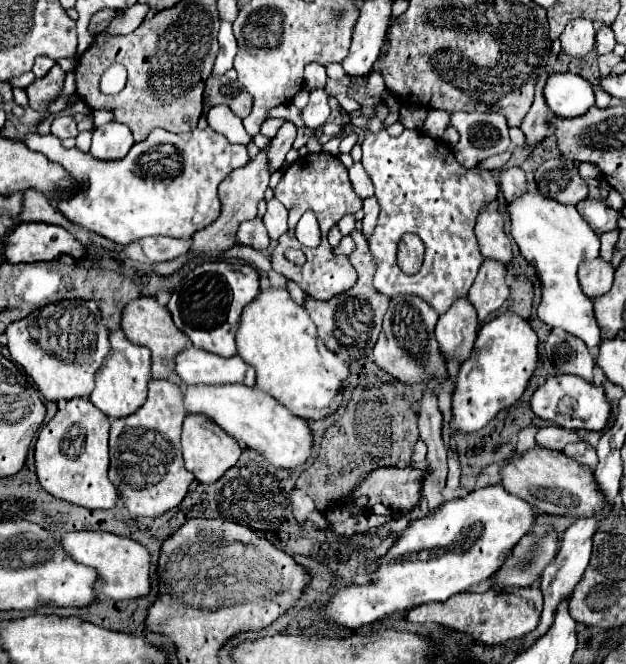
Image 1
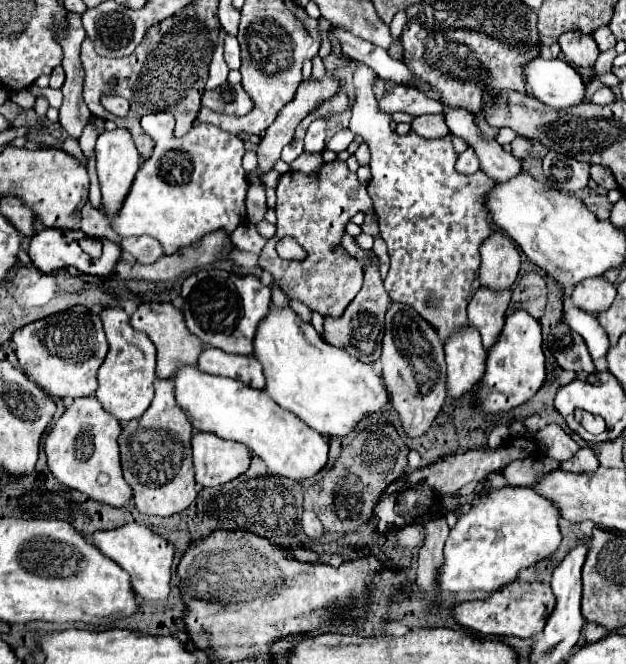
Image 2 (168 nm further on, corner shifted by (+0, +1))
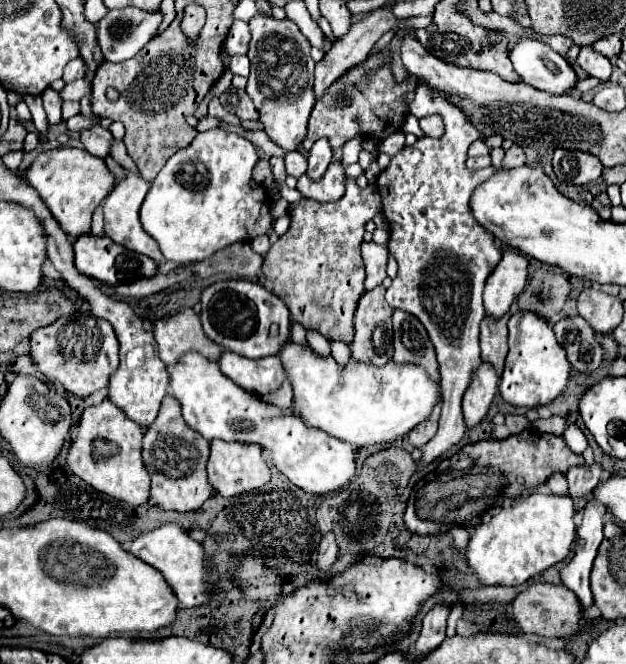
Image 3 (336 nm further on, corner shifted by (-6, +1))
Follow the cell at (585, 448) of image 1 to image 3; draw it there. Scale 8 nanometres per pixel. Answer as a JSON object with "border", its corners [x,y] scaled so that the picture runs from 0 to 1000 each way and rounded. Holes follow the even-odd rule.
{"border":[[[957,699],[947,702],[919,702],[909,708],[906,723],[909,723],[909,747],[919,753],[919,768],[931,771],[944,738],[957,729],[960,705]]]}

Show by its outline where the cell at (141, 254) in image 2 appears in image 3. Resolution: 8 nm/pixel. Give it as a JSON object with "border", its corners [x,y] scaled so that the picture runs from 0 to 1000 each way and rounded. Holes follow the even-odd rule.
{"border":[[[203,259],[203,268],[200,271],[187,271],[181,289],[165,304],[168,355],[174,355],[184,367],[200,370],[203,377],[216,377],[222,383],[232,383],[232,386],[257,395],[260,392],[260,383],[257,383],[251,364],[241,355],[235,355],[235,349],[225,343],[225,334],[222,334],[222,313],[228,307],[228,298],[235,295],[235,286],[238,286],[238,274],[232,268],[225,268],[222,262]]]}

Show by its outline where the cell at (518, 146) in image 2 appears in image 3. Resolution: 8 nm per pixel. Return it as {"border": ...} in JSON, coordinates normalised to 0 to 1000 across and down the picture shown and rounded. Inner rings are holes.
{"border":[[[816,220],[810,229],[807,229],[807,238],[804,238],[804,253],[826,253],[826,250],[835,250],[839,247],[839,229],[832,220]]]}

